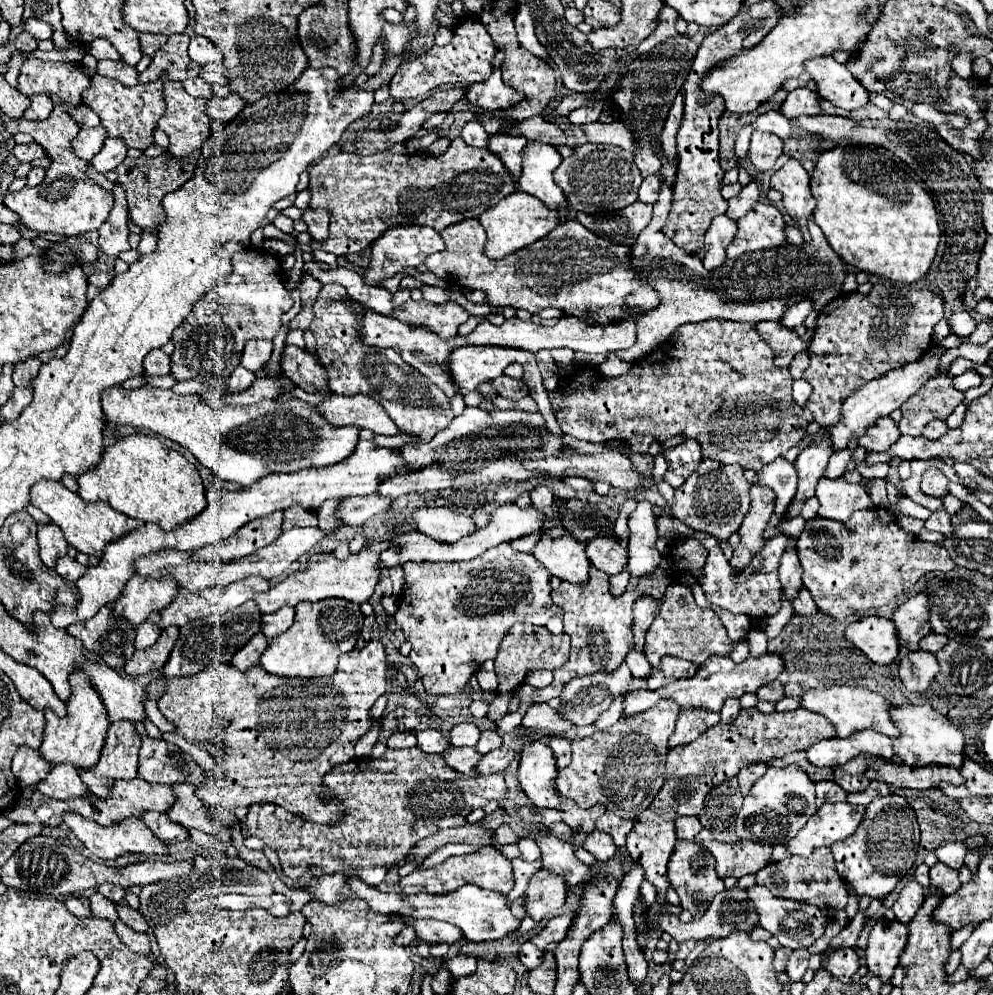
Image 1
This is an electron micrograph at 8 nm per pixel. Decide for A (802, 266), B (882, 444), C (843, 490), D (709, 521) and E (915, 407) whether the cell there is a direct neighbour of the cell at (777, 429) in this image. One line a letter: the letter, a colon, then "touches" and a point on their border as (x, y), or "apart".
A: touches (719, 319)
B: apart
C: apart
D: touches (724, 463)
E: apart

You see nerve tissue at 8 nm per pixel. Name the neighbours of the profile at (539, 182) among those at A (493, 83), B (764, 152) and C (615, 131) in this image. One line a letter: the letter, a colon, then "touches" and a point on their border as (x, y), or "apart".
A: apart
B: apart
C: apart

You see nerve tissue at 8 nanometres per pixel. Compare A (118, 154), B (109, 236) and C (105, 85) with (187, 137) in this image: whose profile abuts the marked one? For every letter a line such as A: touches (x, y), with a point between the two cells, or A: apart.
A: apart
B: apart
C: touches (165, 103)

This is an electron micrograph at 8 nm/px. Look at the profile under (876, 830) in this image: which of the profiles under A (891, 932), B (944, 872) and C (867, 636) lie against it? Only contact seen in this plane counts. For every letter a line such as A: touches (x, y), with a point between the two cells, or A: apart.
A: apart
B: apart
C: apart

